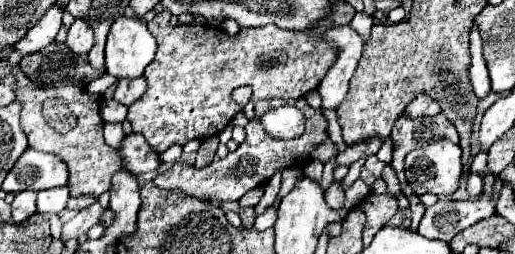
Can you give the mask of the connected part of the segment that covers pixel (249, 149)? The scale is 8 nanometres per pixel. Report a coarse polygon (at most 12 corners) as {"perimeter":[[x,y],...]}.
{"perimeter":[[304,98],[296,140],[246,140],[206,168],[176,162],[154,178],[200,200],[240,200],[286,166],[338,154],[322,110]]}

